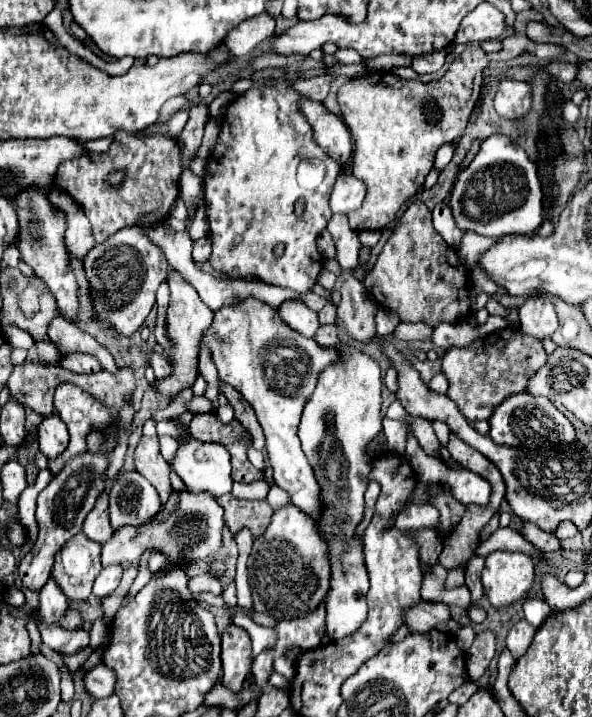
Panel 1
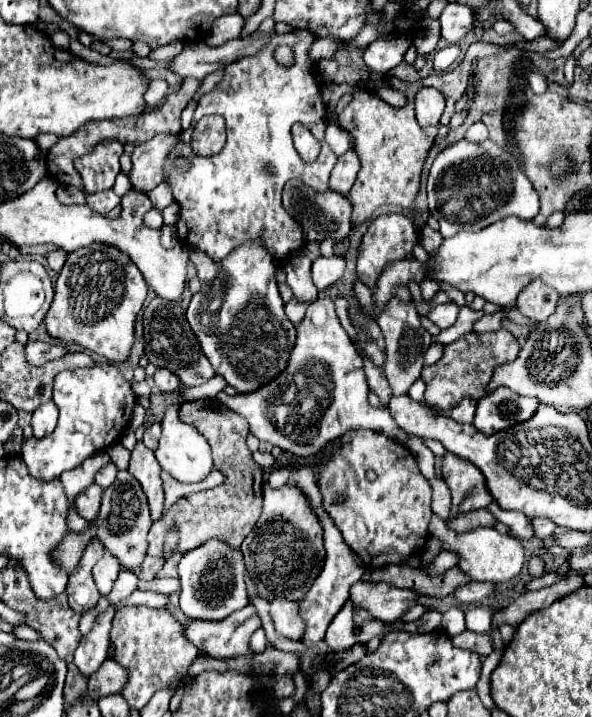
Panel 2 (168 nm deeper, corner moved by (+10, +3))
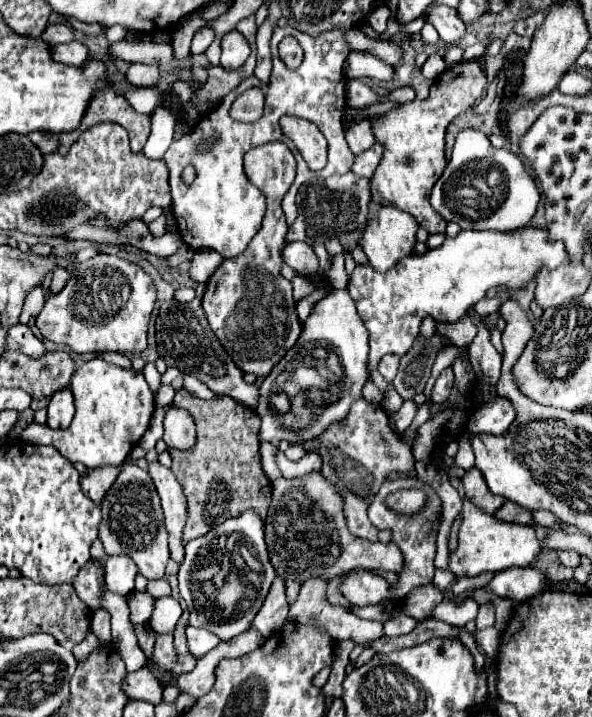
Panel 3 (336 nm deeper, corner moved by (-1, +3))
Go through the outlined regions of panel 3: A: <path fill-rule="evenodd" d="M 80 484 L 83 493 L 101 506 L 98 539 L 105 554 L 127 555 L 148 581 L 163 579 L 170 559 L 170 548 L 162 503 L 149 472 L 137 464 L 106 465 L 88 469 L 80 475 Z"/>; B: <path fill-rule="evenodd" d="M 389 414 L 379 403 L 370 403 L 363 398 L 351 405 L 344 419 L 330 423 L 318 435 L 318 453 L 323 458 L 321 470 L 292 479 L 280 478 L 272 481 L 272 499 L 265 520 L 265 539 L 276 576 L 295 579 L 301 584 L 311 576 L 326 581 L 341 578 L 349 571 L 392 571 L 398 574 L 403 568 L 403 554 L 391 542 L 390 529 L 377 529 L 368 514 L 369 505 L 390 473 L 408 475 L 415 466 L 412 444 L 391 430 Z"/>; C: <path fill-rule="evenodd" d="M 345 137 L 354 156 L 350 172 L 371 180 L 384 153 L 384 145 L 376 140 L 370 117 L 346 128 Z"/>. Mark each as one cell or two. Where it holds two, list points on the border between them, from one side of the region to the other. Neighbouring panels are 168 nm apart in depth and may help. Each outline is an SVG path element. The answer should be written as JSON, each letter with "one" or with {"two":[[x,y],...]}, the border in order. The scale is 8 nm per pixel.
{"A":{"two":[[121,466],[110,485],[100,503]]},"B":{"two":[[321,470],[343,499],[343,512],[347,528],[356,536],[366,540],[390,542]]},"C":{"two":[[376,140],[371,146],[354,156]]}}

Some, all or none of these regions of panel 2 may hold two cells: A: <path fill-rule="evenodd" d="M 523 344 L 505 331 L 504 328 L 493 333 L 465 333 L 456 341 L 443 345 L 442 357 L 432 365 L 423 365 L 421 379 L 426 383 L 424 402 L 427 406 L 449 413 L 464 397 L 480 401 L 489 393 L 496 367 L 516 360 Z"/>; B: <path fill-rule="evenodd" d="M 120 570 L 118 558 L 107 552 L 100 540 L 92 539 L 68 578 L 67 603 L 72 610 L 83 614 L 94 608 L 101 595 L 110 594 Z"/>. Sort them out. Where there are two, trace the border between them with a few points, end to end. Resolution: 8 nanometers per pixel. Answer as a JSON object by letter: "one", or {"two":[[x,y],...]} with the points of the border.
{"A":"one","B":{"two":[[106,551],[93,565],[91,571],[92,580],[100,596]]}}

